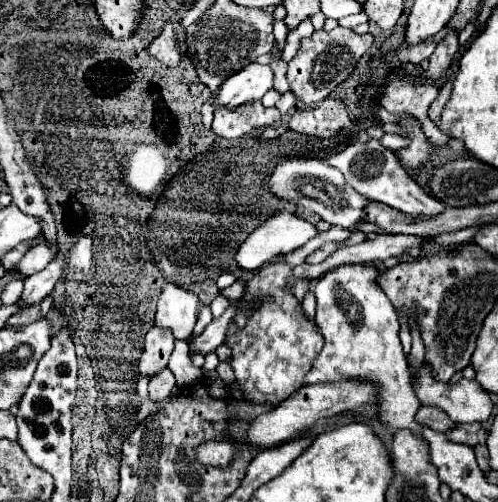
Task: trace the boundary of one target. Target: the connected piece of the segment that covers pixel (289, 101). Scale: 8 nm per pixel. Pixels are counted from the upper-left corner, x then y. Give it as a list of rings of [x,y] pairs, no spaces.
[[[284,92],[282,94],[282,98],[276,102],[276,108],[282,112],[282,114],[288,114],[288,110],[292,108],[296,104],[296,96],[294,96],[294,92]]]

